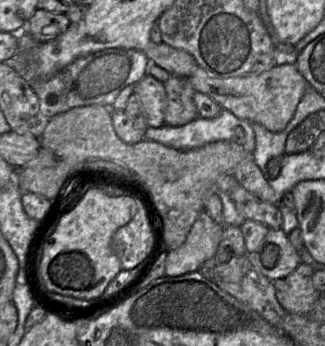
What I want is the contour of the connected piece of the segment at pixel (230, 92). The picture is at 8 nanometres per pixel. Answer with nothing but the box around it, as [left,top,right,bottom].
[188,63,309,132]

